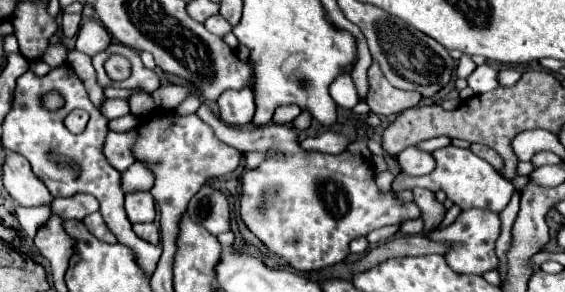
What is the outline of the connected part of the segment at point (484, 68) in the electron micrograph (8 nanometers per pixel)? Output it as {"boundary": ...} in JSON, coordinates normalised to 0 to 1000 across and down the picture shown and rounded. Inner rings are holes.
{"boundary":[[[850,223],[839,236],[839,250],[828,264],[828,291],[839,305],[839,318],[864,318],[881,298],[881,243],[867,223]]]}

